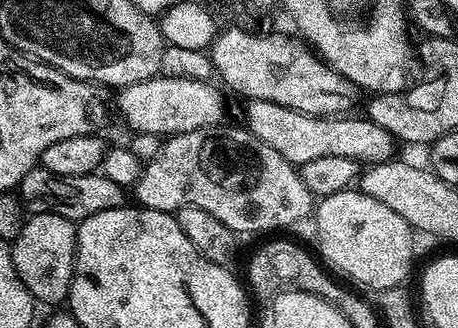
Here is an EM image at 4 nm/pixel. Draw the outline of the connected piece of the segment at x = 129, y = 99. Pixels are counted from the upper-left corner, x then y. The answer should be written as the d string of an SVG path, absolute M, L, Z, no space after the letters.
M159 74L153 79L145 79L123 88L122 109L135 132L147 131L153 135L169 137L189 131L201 131L204 127L217 127L223 122L222 114L226 111L226 103L214 85L205 79Z

